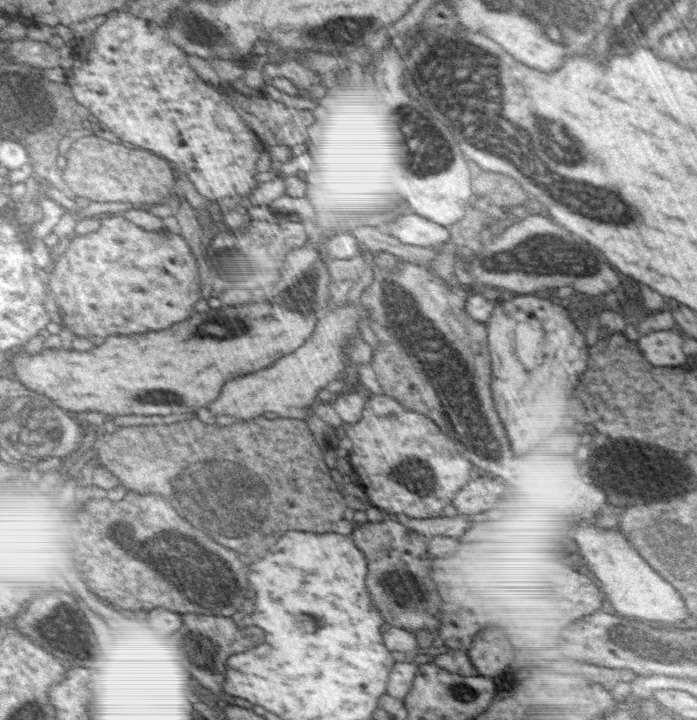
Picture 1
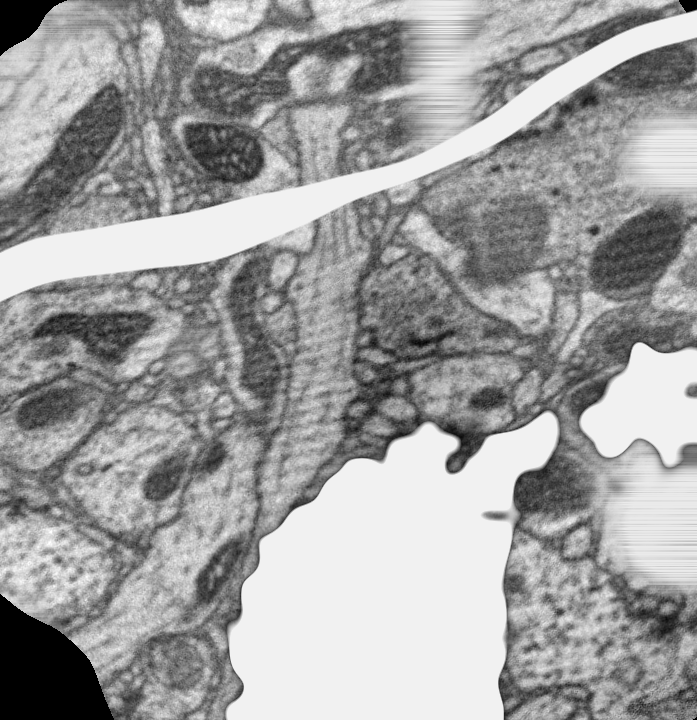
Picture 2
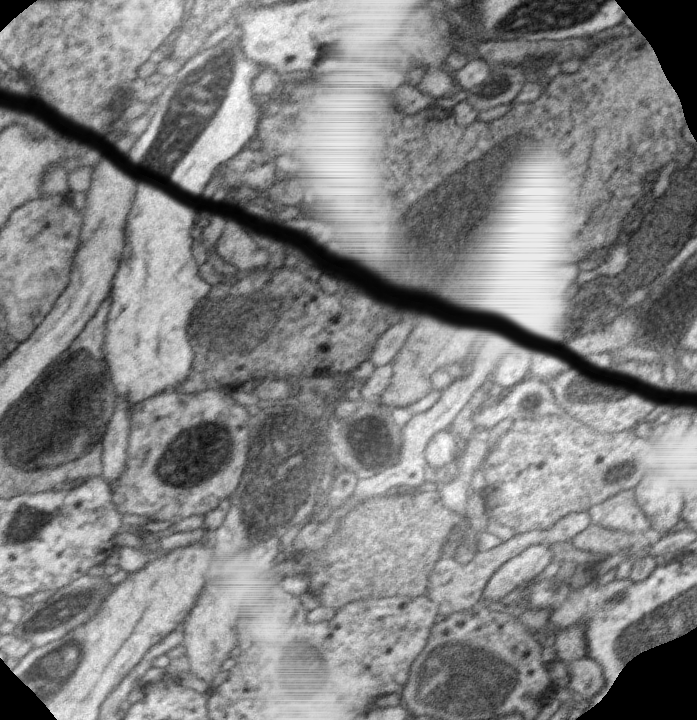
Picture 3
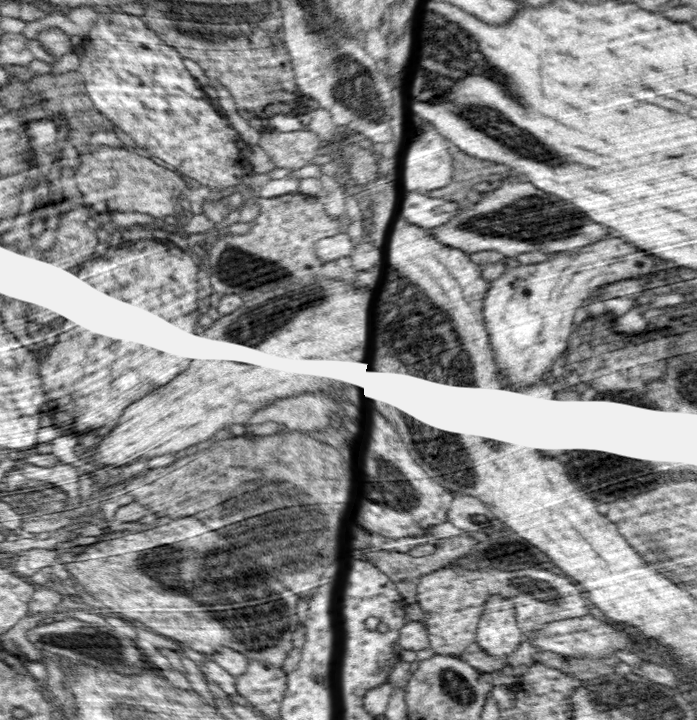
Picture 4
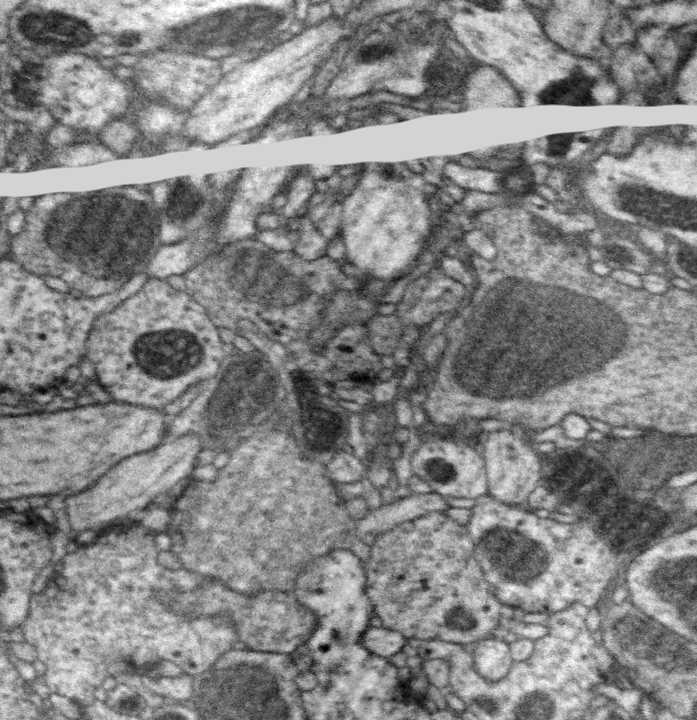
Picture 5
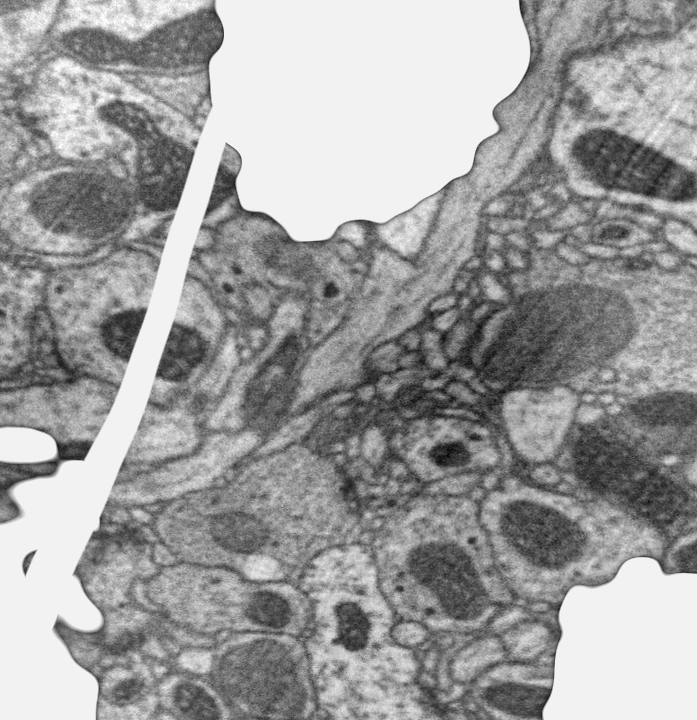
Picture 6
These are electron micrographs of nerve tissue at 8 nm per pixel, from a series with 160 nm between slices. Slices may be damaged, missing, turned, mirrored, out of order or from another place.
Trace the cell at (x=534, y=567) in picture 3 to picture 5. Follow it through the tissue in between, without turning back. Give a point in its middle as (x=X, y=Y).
(x=381, y=641)

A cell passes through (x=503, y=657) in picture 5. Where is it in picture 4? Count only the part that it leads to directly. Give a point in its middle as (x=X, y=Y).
(x=499, y=634)

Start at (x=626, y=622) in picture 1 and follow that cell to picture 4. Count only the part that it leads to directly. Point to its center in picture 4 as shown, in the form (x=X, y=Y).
(x=583, y=638)

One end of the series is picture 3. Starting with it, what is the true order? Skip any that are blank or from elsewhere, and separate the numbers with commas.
3, 5, 6, 2, 1, 4

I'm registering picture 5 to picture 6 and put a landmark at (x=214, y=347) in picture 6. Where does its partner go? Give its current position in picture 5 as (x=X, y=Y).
(x=201, y=347)

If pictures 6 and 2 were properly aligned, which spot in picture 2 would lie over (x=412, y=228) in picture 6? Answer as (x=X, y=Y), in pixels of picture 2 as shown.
(x=300, y=238)

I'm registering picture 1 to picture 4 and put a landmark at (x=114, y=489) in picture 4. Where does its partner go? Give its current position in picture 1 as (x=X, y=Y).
(x=102, y=431)

